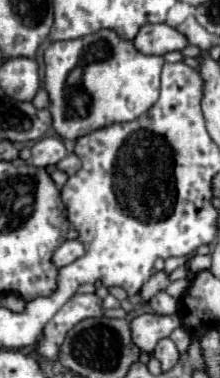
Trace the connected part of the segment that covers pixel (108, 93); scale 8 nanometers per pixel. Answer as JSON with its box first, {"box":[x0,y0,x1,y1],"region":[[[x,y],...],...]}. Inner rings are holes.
{"box":[45,30,163,140],"region":[[[97,30],[95,34],[83,38],[53,42],[45,50],[45,90],[51,98],[49,112],[53,116],[53,130],[65,140],[77,140],[107,124],[139,118],[159,98],[159,74],[163,64],[163,56],[141,54],[139,50],[135,50],[133,42],[119,38],[113,30]]]}

